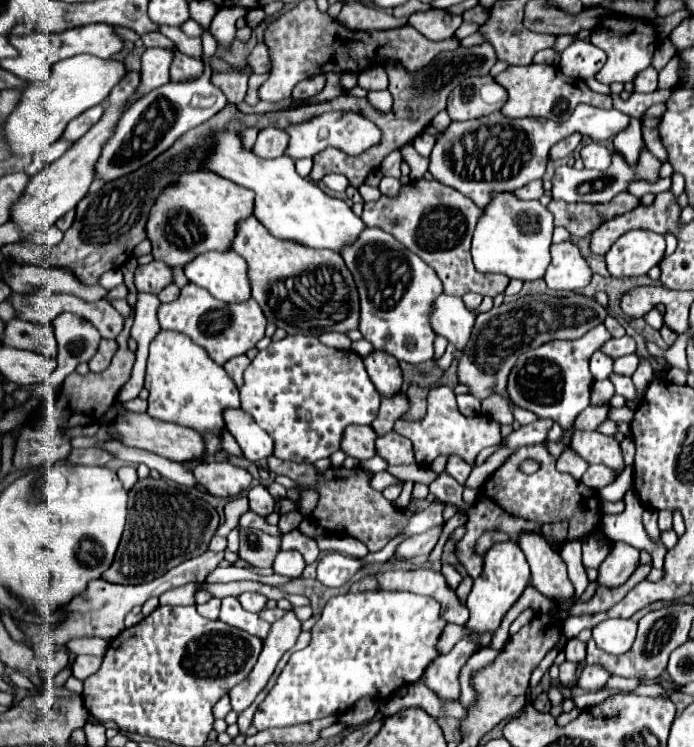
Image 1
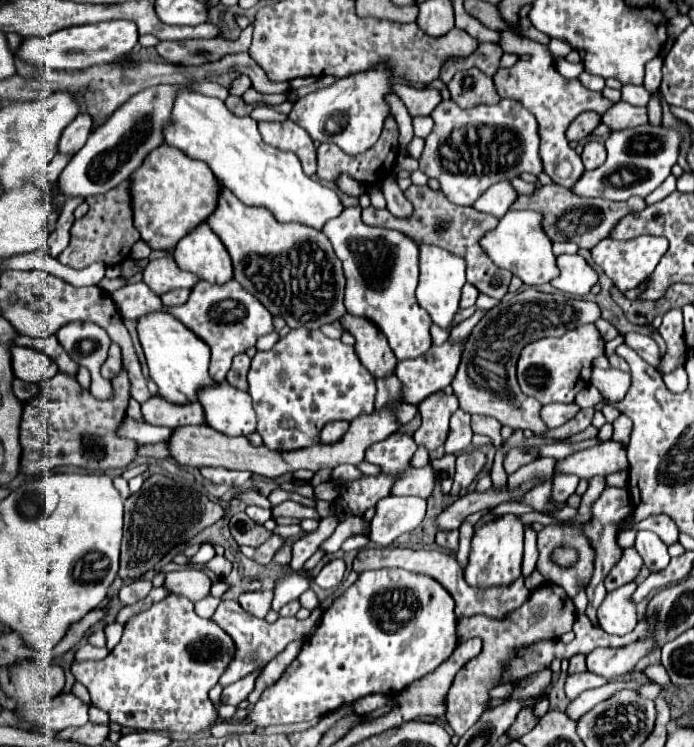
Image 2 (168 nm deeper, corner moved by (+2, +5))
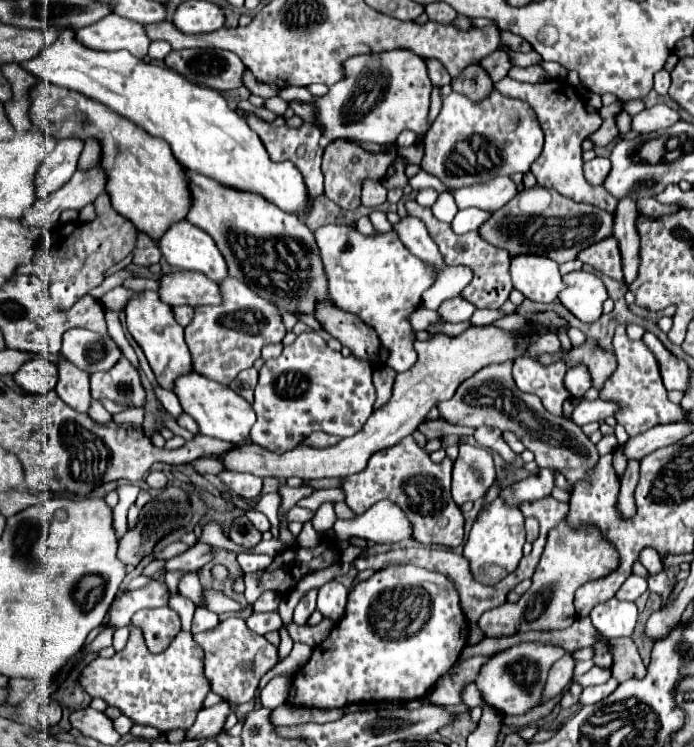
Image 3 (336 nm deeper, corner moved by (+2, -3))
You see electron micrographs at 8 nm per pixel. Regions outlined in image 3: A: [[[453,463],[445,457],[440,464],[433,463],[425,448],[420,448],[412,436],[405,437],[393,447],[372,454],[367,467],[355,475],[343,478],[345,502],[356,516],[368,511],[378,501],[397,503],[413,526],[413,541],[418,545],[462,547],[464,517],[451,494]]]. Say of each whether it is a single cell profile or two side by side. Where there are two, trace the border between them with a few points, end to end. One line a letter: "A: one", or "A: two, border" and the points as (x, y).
A: one

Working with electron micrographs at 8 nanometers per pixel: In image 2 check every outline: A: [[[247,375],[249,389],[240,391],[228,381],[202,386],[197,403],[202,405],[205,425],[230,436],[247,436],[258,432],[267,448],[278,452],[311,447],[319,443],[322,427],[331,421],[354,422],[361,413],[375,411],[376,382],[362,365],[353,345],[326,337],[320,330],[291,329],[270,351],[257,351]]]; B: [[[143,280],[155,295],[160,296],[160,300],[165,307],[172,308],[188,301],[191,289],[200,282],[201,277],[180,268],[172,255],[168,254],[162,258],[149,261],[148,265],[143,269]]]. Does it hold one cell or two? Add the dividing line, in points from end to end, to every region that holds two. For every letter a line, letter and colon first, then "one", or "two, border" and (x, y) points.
A: two, border (247, 391), (256, 415), (256, 431)
B: two, border (190, 290), (188, 288), (176, 288), (160, 296)

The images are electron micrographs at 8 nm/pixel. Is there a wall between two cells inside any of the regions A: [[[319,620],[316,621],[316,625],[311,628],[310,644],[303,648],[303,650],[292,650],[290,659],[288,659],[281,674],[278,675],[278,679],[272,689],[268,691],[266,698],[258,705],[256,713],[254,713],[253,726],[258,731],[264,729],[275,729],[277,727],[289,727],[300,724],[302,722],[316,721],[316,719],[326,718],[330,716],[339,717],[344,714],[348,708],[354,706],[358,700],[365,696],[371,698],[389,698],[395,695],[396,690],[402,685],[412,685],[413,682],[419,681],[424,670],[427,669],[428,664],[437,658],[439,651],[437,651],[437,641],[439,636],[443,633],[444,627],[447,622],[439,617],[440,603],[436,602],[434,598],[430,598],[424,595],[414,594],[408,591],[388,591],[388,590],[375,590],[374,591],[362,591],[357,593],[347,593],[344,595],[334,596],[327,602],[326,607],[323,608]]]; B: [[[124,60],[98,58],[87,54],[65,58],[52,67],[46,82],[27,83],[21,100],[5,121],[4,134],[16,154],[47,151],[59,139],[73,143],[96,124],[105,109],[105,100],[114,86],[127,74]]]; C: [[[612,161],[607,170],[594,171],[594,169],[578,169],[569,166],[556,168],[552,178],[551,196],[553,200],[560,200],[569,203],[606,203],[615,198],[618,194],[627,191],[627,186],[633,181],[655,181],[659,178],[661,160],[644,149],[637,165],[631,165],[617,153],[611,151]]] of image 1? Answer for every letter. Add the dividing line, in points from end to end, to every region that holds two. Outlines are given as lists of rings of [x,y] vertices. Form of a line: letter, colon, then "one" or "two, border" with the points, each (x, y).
A: one
B: two, border (104, 103), (92, 105), (79, 113), (65, 126), (62, 137)
C: one

